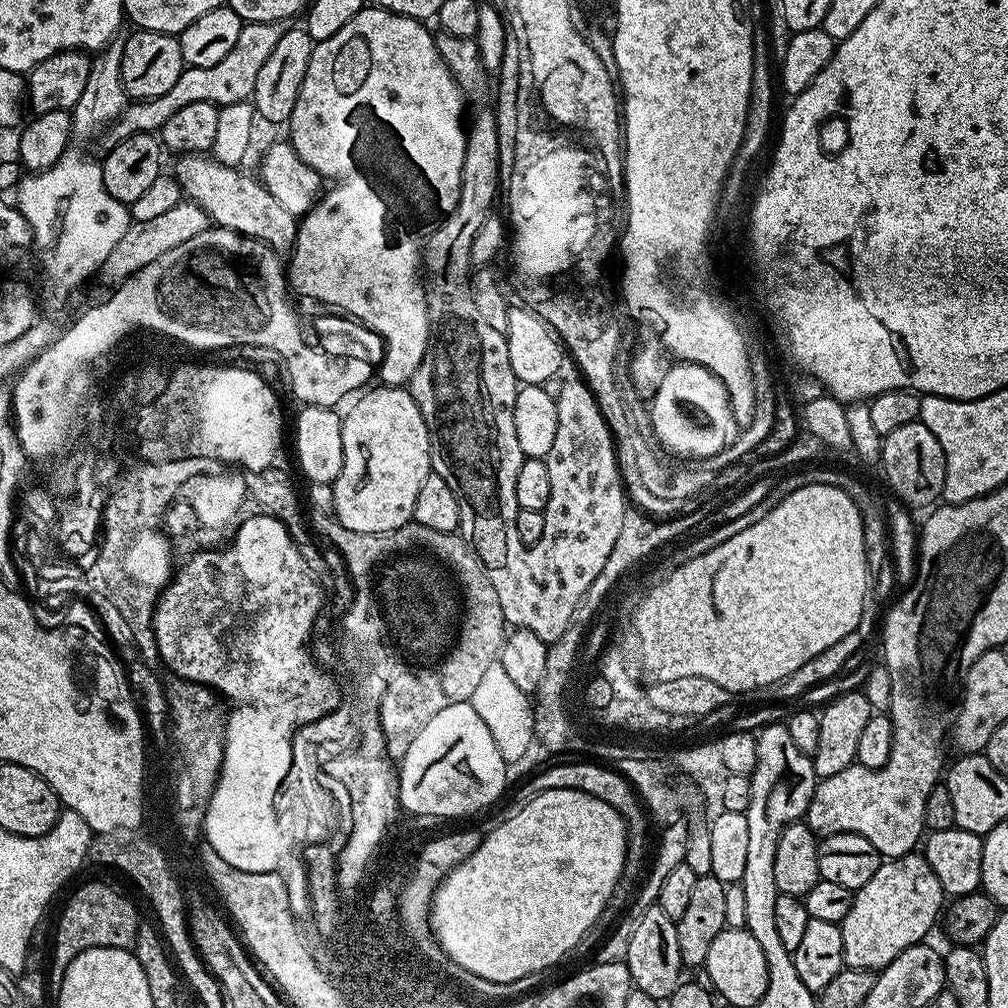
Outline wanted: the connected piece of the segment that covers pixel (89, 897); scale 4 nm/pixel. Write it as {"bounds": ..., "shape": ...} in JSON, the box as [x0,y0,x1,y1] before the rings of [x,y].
{"bounds":[46,884,142,986],"shape":[[[84,884],[68,901],[64,904],[64,909],[60,912],[60,921],[56,924],[56,941],[50,944],[50,963],[46,968],[46,980],[49,985],[59,986],[70,962],[78,958],[91,948],[126,948],[131,949],[136,942],[138,926],[142,923],[142,916],[136,913],[136,908],[119,892],[116,888],[111,888],[108,884]]]}

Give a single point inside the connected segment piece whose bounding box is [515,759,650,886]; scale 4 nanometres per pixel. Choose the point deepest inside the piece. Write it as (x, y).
(607, 784)

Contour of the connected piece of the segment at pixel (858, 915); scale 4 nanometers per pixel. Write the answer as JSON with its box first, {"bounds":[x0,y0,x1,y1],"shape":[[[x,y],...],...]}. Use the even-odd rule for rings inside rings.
{"bounds":[839,850,946,968],"shape":[[[916,850],[907,852],[905,856],[885,859],[878,870],[874,870],[874,878],[870,878],[866,886],[855,889],[854,893],[850,910],[839,923],[842,954],[845,965],[850,968],[885,968],[898,958],[898,954],[902,954],[902,950],[921,943],[927,937],[924,935],[935,926],[939,916],[941,919],[946,904],[938,874],[934,874],[930,862]]]}

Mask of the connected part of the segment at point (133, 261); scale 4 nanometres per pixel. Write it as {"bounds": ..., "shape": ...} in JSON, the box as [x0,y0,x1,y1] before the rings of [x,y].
{"bounds":[102,199,210,286],"shape":[[[181,199],[178,206],[173,206],[171,210],[166,210],[166,214],[158,214],[158,218],[153,218],[150,222],[141,224],[132,222],[129,226],[129,233],[118,244],[118,248],[111,254],[109,260],[105,262],[102,269],[102,277],[111,286],[119,286],[129,277],[133,277],[139,272],[151,269],[151,264],[155,260],[163,258],[167,252],[172,252],[175,248],[183,249],[192,243],[198,234],[207,232],[210,221],[204,213],[191,200]]]}

